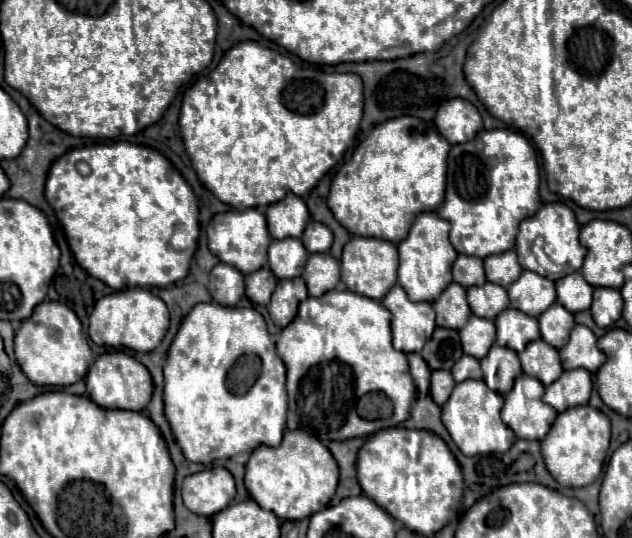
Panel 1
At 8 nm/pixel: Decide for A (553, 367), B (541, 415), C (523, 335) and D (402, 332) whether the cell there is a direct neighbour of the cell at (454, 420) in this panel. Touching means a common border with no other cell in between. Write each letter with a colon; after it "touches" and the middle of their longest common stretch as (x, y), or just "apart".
A: apart
B: touches (503, 421)
C: apart
D: apart

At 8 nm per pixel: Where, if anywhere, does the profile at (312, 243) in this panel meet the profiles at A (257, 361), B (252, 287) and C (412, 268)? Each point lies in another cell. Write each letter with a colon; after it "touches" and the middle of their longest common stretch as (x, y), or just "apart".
A: apart
B: apart
C: apart

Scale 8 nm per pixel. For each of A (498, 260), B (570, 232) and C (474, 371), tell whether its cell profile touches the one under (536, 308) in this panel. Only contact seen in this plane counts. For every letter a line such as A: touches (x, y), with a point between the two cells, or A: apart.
A: touches (515, 279)
B: touches (539, 274)
C: apart

